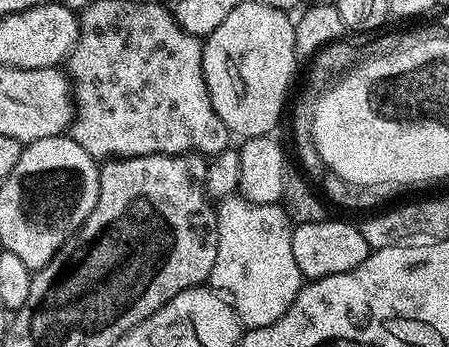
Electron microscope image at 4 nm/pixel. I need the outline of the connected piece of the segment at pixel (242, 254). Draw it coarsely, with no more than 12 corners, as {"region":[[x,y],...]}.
{"region":[[283,205],[216,206],[207,285],[245,327],[274,324],[302,275]]}

